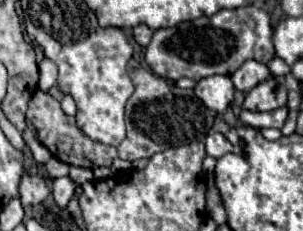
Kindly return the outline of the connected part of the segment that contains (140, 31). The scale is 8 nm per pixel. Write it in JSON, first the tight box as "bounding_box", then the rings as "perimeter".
{"bounding_box":[134,25,152,47],"perimeter":[[[138,25],[134,27],[134,39],[138,45],[146,47],[150,43],[150,37],[152,37],[152,29],[148,25]]]}

